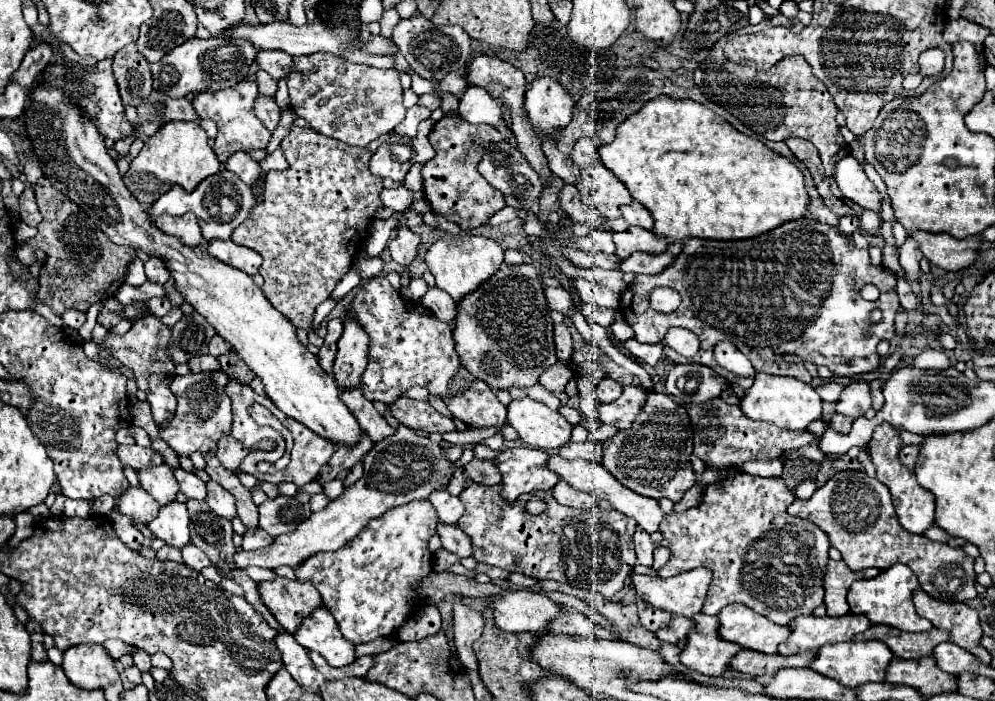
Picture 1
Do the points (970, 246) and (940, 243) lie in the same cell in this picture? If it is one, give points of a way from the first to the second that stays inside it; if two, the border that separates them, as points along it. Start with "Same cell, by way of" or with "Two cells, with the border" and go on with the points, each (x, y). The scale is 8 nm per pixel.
Same cell, by way of (955, 247)

